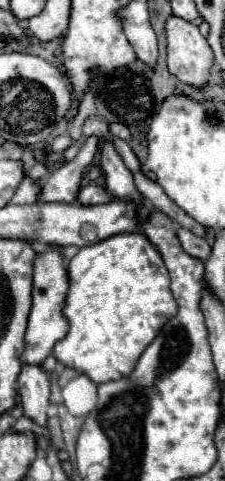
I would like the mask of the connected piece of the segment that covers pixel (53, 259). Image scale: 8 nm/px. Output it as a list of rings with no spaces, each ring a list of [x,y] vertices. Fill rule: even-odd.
[[[48,247],[44,253],[40,253],[34,261],[34,287],[32,287],[32,311],[28,319],[26,329],[26,351],[22,355],[22,363],[42,363],[50,353],[56,341],[60,341],[66,335],[66,317],[62,315],[62,307],[66,303],[66,291],[70,289],[68,271],[64,265],[62,249],[60,247]]]

